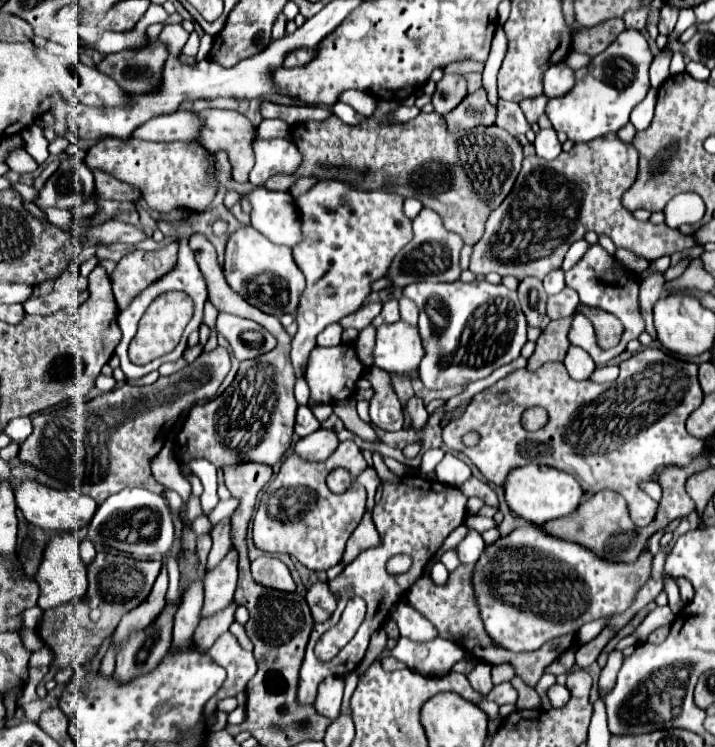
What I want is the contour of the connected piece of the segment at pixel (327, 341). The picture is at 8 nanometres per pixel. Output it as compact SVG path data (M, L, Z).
M330 324L328 328L324 328L324 332L318 336L318 346L336 346L340 344L342 336L342 326L340 324Z

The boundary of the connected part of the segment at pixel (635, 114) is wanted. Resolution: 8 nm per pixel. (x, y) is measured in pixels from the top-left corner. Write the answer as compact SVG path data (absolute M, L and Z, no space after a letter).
M650 88L648 96L630 114L630 122L634 124L636 130L646 130L650 126L654 116L654 104L656 104L656 90Z

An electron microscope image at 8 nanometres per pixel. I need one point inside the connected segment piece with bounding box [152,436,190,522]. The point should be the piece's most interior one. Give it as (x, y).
(165, 469)

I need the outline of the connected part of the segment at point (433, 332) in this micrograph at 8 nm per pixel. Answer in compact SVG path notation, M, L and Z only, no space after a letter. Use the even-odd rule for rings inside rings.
M474 280L464 284L432 284L414 282L402 290L420 312L418 330L424 346L420 362L420 380L428 390L448 386L468 386L470 382L490 376L496 368L510 364L520 356L526 344L526 320L518 304L516 292L502 284Z

